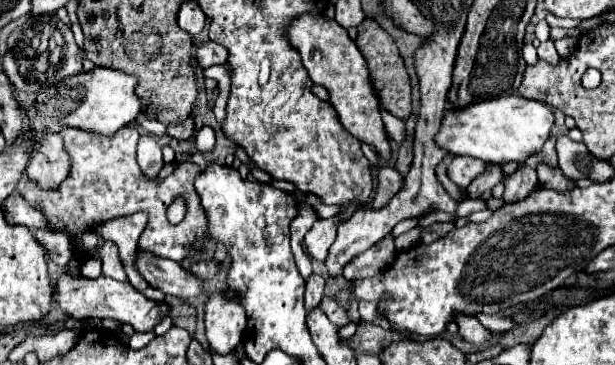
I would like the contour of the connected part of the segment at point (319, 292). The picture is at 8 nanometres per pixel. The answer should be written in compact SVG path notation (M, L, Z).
M311 275L307 279L307 287L305 287L305 309L311 311L313 307L319 305L321 297L323 297L323 289L325 289L325 277L323 275Z

